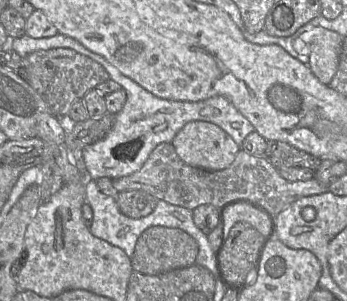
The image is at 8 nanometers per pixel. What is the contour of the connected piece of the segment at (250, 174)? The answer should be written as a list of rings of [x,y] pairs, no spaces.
[[[160,143],[135,173],[112,179],[117,192],[142,190],[158,200],[190,210],[204,204],[222,209],[225,205],[246,201],[263,210],[272,218],[296,200],[328,191],[315,177],[308,181],[290,182],[284,179],[265,156],[253,156],[240,150],[232,164],[219,171],[207,171],[186,164],[176,153],[172,143]]]

